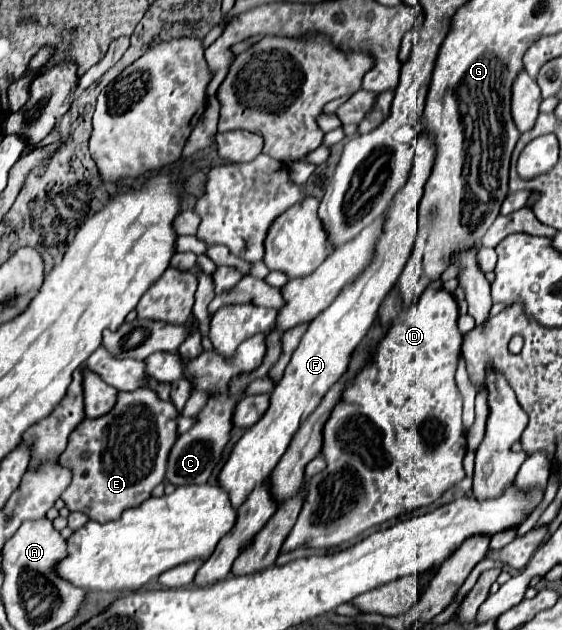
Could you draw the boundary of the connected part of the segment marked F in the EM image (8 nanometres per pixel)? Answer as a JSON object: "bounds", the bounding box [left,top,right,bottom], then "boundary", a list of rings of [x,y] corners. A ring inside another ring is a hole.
{"bounds":[218,134,434,510],"boundary":[[[426,134],[418,136],[414,166],[410,170],[410,178],[406,186],[394,196],[390,208],[386,210],[386,224],[384,234],[380,236],[380,242],[376,244],[376,256],[366,268],[364,274],[360,274],[358,282],[352,282],[350,288],[346,286],[338,298],[322,311],[308,326],[298,348],[292,354],[292,360],[288,362],[282,380],[276,384],[276,388],[270,394],[270,406],[266,414],[246,430],[246,434],[234,444],[230,458],[224,462],[218,484],[228,492],[232,506],[238,510],[248,494],[262,486],[270,472],[276,468],[280,458],[284,456],[286,448],[290,446],[290,438],[298,432],[302,422],[306,422],[306,416],[318,408],[322,402],[322,396],[330,390],[332,384],[346,372],[350,354],[360,344],[362,336],[370,330],[370,324],[376,320],[376,310],[392,284],[402,274],[402,268],[406,266],[406,260],[410,258],[412,244],[416,240],[416,228],[418,228],[418,202],[422,198],[424,184],[430,176],[434,164],[434,148],[430,140],[426,140]],[[334,330],[334,332],[332,332]]]}

